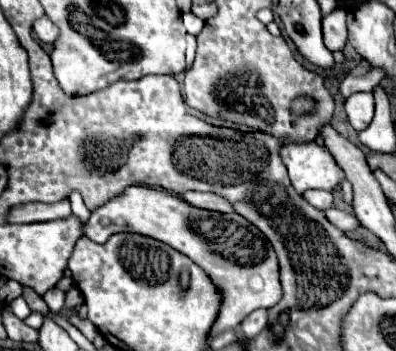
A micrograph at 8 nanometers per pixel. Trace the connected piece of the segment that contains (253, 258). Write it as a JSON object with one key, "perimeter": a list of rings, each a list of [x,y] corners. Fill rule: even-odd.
{"perimeter":[[[128,187],[118,199],[110,199],[106,205],[92,211],[84,229],[94,243],[106,243],[114,233],[140,233],[154,237],[200,265],[224,295],[212,335],[224,329],[236,329],[254,309],[270,309],[282,297],[278,259],[270,241],[260,229],[236,213],[222,215],[200,211],[198,207],[188,207],[188,203],[162,189]]]}

